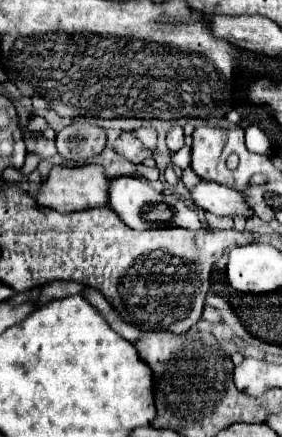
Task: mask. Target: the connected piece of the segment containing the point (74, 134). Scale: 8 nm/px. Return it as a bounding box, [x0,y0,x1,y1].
[57,123,105,161]

